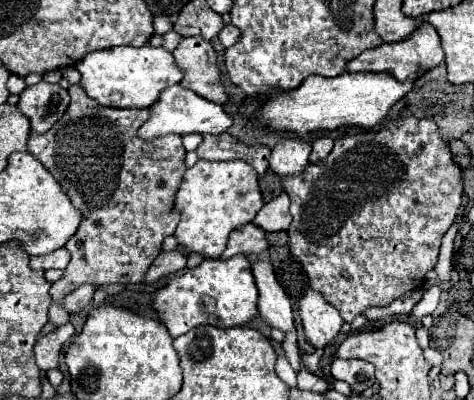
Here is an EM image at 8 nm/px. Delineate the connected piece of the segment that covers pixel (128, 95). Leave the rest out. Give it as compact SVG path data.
M150 44L142 48L108 48L84 56L76 68L82 72L80 86L86 94L100 102L102 106L112 108L148 108L160 96L160 90L166 90L172 84L182 80L182 70L178 68L172 52L166 48L154 48Z

